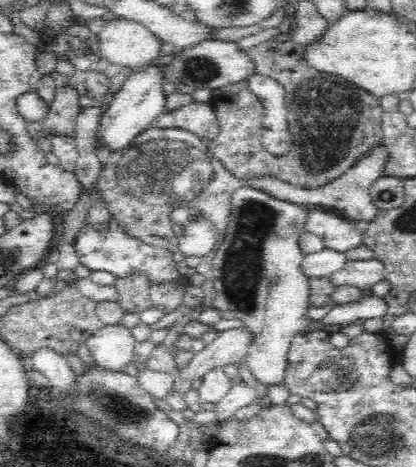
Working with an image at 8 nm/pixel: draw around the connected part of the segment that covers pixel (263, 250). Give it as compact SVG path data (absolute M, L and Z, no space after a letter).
M239 187L231 197L230 221L223 241L215 248L212 260L212 279L215 297L212 306L217 310L231 310L235 319L243 322L243 328L252 333L252 344L244 359L246 367L255 380L269 386L281 386L285 382L287 356L293 340L303 332L321 330L329 334L339 332L335 326L319 325L309 319L309 278L301 272L300 264L304 254L299 246L300 236L306 232L306 222L310 210L307 207L269 196L256 188Z

